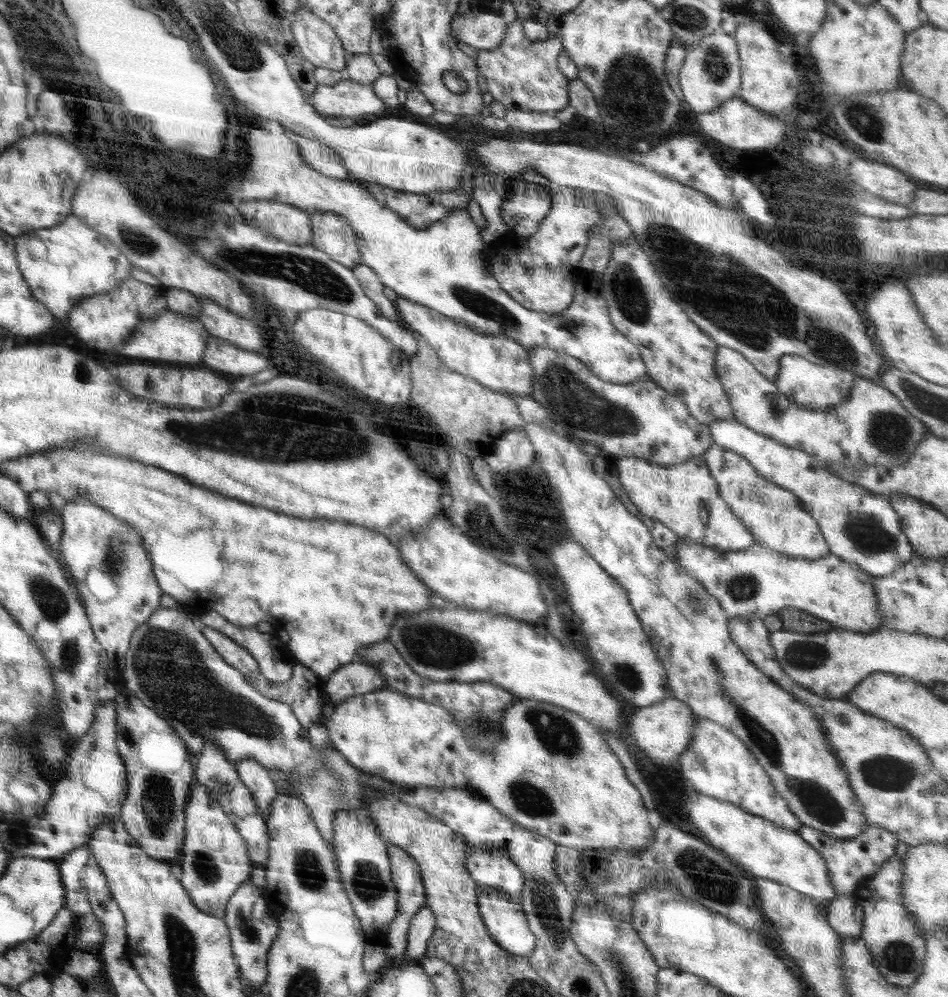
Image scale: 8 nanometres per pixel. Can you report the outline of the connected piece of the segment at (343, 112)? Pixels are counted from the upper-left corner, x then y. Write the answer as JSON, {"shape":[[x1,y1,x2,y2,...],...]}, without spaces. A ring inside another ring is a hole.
{"shape":[[344,79,332,86,318,84,310,96,310,104,315,111,326,117,358,117,366,114,379,114,385,109,383,100,374,93,372,85,361,84,352,80]]}

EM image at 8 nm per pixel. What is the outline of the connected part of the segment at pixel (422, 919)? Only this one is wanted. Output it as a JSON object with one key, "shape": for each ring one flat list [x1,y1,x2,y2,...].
{"shape":[[428,906,420,907,409,921,406,956,410,960,422,960,426,955,428,944,434,935,435,915]]}

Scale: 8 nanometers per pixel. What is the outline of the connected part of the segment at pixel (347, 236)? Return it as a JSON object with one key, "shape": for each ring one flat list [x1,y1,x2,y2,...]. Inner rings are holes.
{"shape":[[325,212,313,213,310,220,310,244,346,268,354,269,361,263,361,254,356,244,357,236,346,217]]}

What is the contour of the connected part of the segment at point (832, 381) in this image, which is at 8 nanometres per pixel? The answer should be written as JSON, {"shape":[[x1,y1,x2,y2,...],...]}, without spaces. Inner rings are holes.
{"shape":[[788,354,780,357,780,369,774,381,777,389,788,399,792,398,810,410,824,411,848,401,854,378,855,375,848,370,840,370,836,366,818,366,802,356]]}

